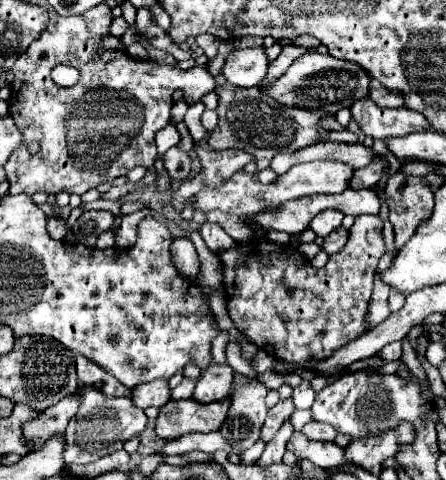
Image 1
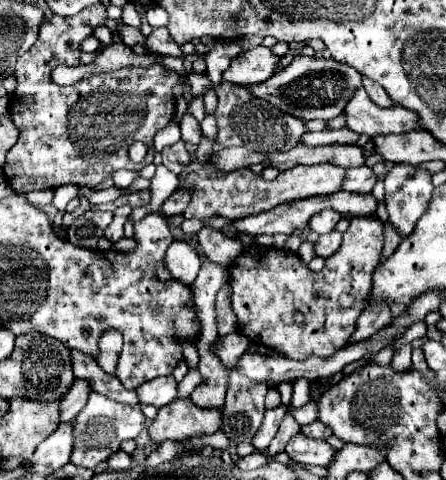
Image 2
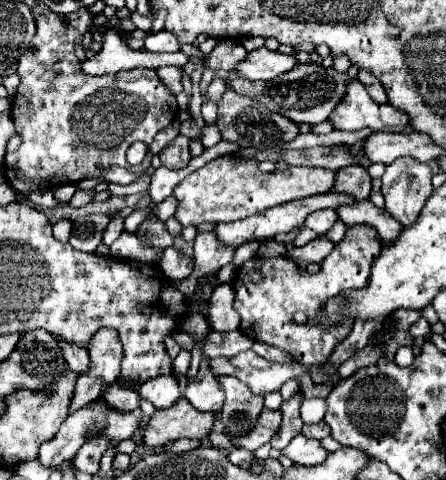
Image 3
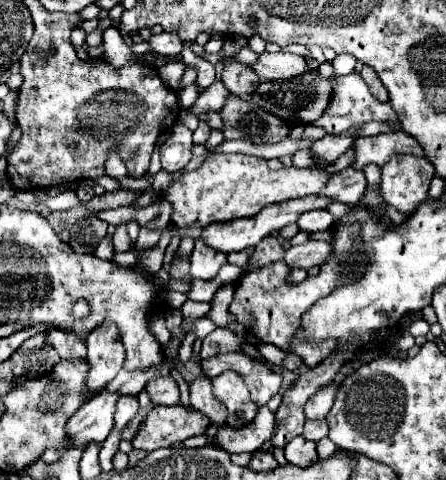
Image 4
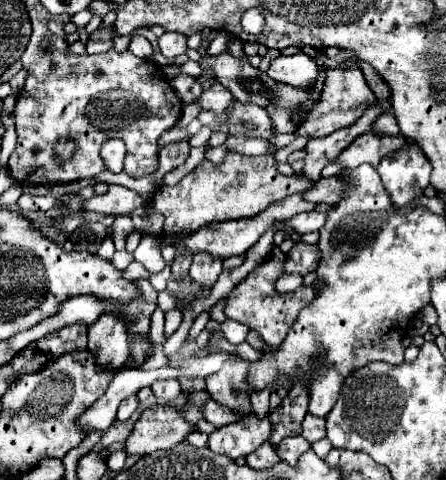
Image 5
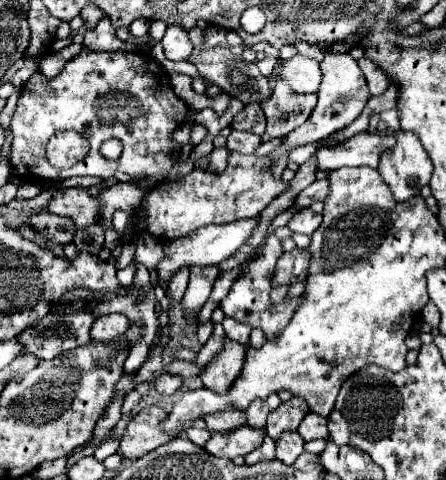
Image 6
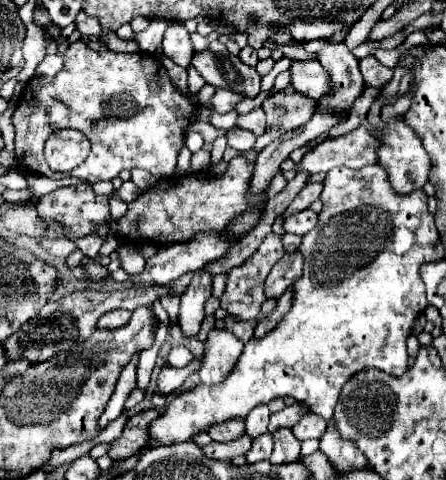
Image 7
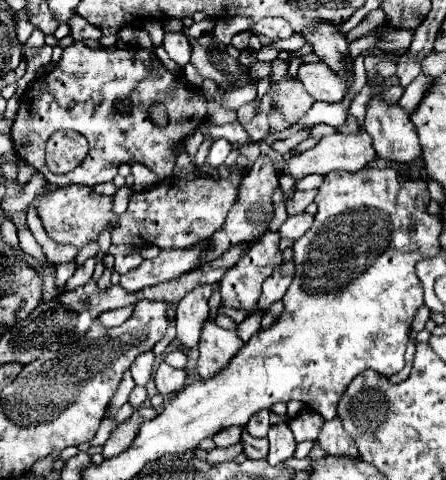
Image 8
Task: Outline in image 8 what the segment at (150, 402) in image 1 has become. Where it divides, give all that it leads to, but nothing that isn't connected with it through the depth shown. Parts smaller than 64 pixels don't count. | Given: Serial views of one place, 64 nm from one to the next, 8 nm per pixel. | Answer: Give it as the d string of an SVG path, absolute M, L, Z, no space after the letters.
M162 362L162 364L156 368L154 382L156 382L156 388L158 388L158 392L160 392L162 396L174 394L174 392L178 392L178 390L184 388L186 370L176 370L176 368L168 366L166 362Z

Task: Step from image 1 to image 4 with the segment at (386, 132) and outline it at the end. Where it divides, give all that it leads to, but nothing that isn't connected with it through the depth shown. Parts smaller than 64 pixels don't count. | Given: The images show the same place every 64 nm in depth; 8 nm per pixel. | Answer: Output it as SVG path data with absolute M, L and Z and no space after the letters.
M352 72L348 76L336 76L336 96L332 96L332 104L328 104L328 112L324 112L324 116L320 116L320 120L316 120L316 124L308 124L308 126L322 128L322 130L326 130L326 134L338 134L338 132L348 130L350 126L366 124L372 120L388 122L388 124L400 128L400 122L396 118L396 112L392 112L392 106L376 100L376 96L372 96L370 88L364 84L362 76L358 72Z

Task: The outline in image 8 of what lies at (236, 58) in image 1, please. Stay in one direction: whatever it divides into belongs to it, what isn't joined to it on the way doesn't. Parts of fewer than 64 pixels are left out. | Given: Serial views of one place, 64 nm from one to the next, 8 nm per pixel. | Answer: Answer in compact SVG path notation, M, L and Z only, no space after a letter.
M324 62L302 64L298 70L298 78L304 84L306 92L320 102L340 102L346 94L346 84L328 68Z

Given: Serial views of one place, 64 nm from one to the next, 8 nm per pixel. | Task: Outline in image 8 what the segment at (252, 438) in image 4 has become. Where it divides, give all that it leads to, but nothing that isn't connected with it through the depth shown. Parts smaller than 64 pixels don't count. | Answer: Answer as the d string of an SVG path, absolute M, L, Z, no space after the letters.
M234 444L234 446L228 446L228 448L214 448L214 450L196 450L196 458L200 460L206 460L210 464L218 464L218 462L228 462L228 460L234 460L238 454L242 452L242 444Z

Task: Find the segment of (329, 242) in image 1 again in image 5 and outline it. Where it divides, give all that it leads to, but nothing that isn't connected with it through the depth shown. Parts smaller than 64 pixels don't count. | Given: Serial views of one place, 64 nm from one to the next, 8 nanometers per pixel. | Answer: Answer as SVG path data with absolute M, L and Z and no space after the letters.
M294 244L284 258L284 274L306 276L318 266L318 248L314 244Z

